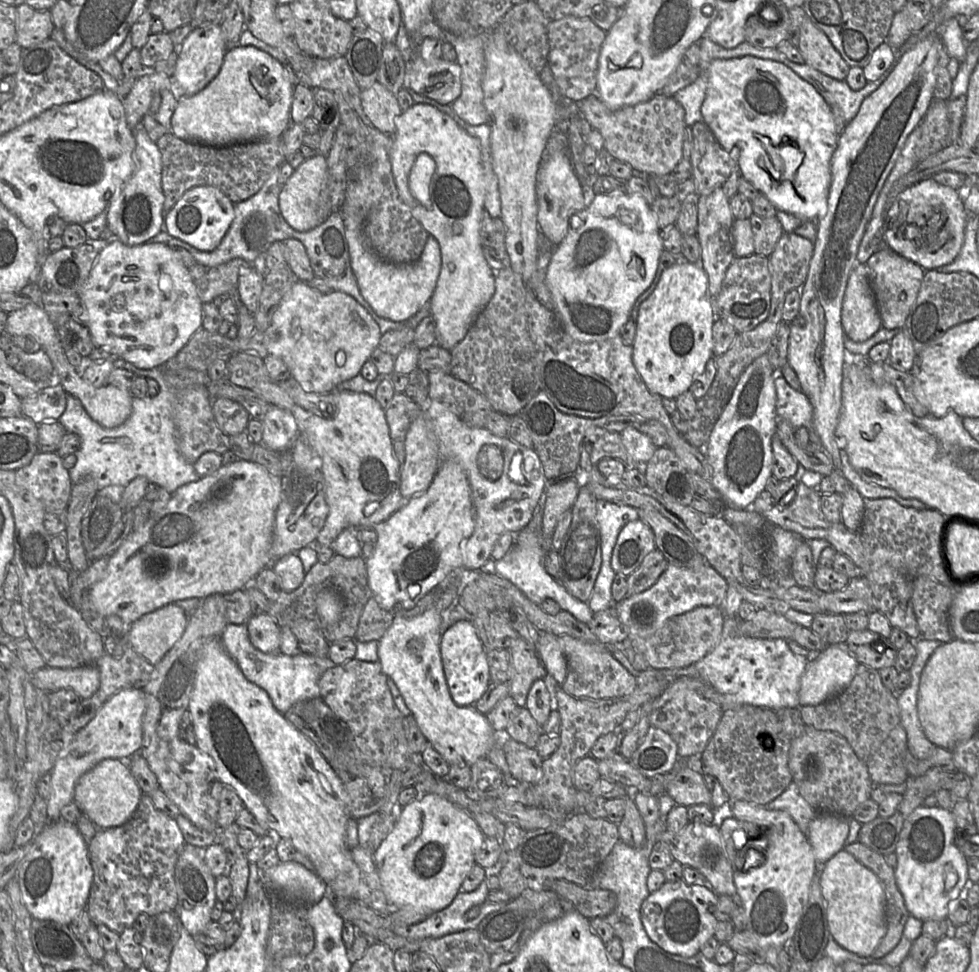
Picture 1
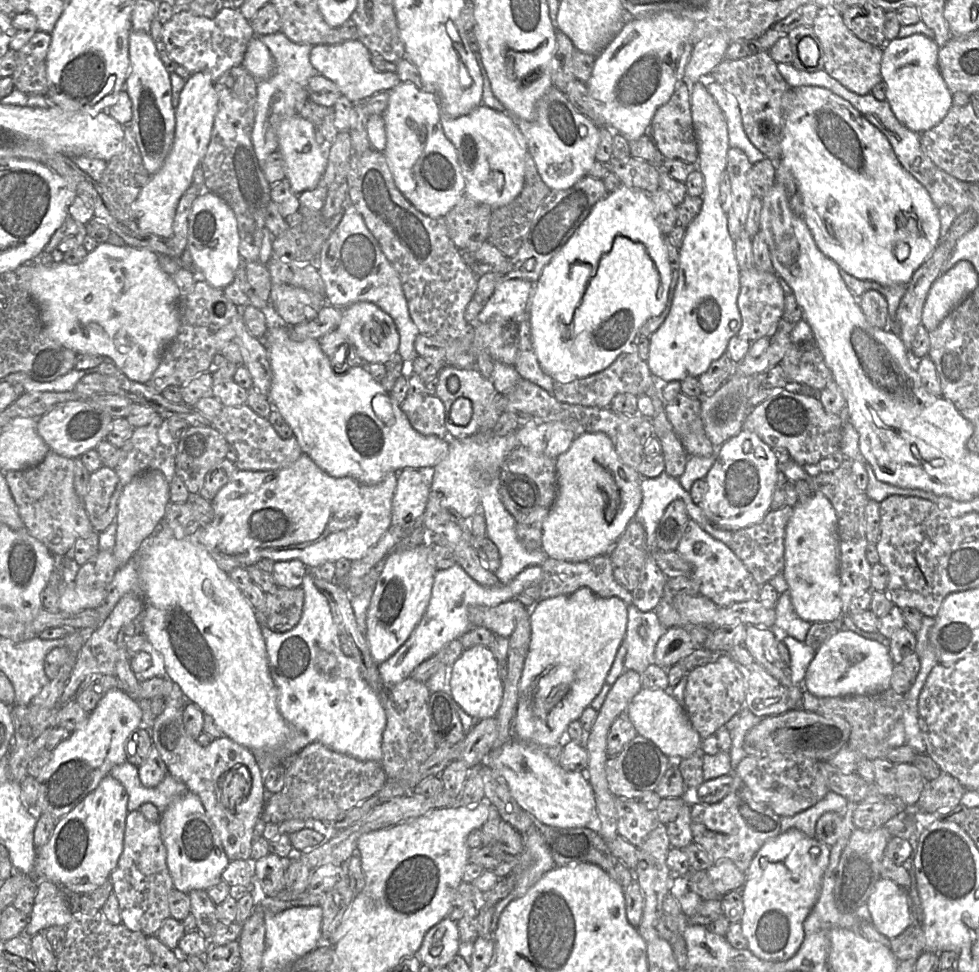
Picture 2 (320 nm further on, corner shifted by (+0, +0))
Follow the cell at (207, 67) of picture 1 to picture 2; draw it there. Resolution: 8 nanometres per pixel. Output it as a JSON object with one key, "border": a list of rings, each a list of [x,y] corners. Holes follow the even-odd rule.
{"border":[[[197,72],[187,80],[180,94],[178,107],[175,110],[176,127],[172,148],[158,172],[152,175],[132,205],[138,227],[162,238],[169,239],[173,233],[173,221],[180,198],[193,183],[196,168],[201,166],[203,157],[211,139],[214,120],[218,109],[215,81],[208,72]]]}

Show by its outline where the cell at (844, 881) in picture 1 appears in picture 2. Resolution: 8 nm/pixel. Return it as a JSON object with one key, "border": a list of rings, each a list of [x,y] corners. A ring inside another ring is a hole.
{"border":[[[879,879],[866,904],[871,922],[890,940],[899,936],[911,923],[907,894],[891,880]]]}

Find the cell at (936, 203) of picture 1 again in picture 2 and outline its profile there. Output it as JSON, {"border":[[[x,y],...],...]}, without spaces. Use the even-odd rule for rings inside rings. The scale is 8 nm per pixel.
{"border":[[[818,86],[792,88],[782,99],[784,109],[784,133],[780,162],[793,174],[803,205],[803,219],[822,253],[833,260],[852,276],[877,282],[884,286],[907,285],[915,271],[933,253],[941,242],[941,224],[939,208],[933,202],[929,192],[899,162],[886,136],[871,124],[851,103],[830,90]]]}

